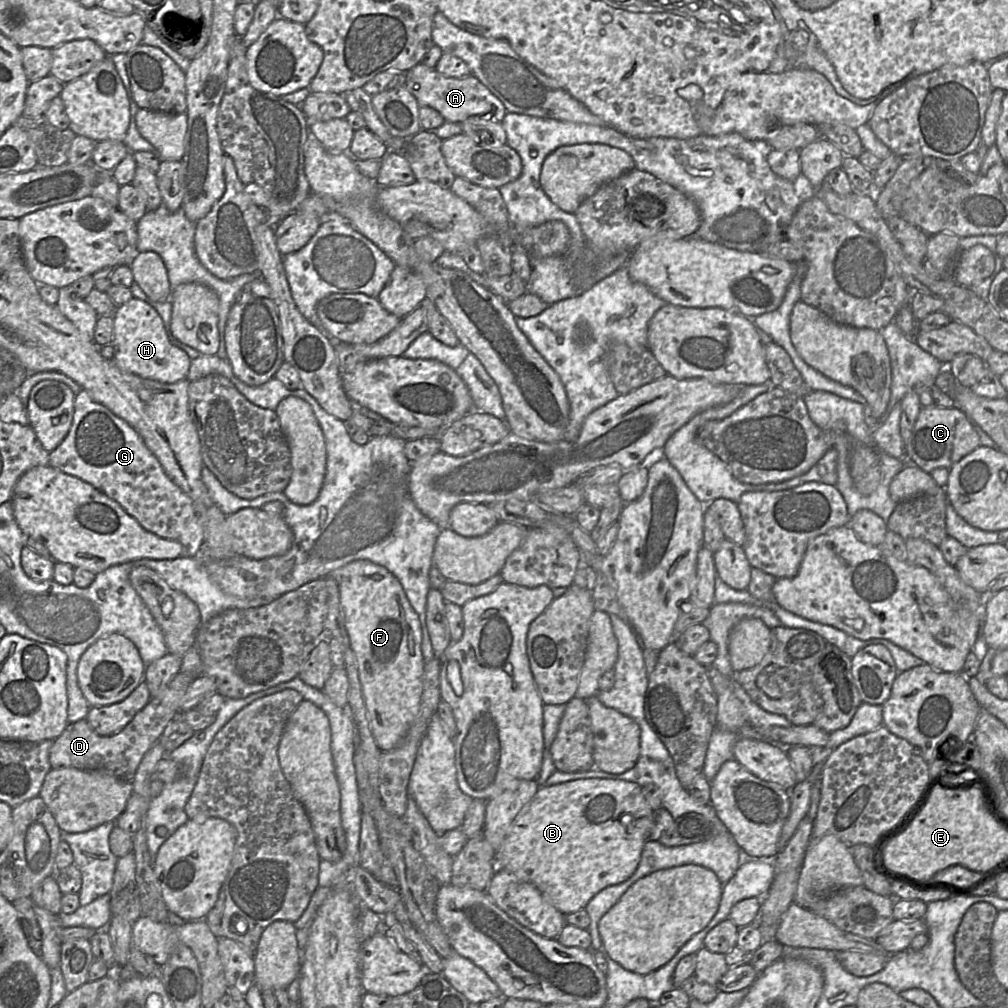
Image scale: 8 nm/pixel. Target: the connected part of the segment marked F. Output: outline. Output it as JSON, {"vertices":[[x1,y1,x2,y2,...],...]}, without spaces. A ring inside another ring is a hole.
{"vertices":[[355,560,330,575,339,587,345,629,355,655,370,727,382,752,395,748,418,716,424,659,422,629,399,580,386,568]]}

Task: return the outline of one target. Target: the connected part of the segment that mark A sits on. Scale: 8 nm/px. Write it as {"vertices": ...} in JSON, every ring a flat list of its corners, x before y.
{"vertices":[[419,63,405,73,405,86,419,106,438,111,448,122,461,123,470,116,481,116,501,123,507,113,501,101,472,75,462,78,447,77,438,73,435,68]]}

